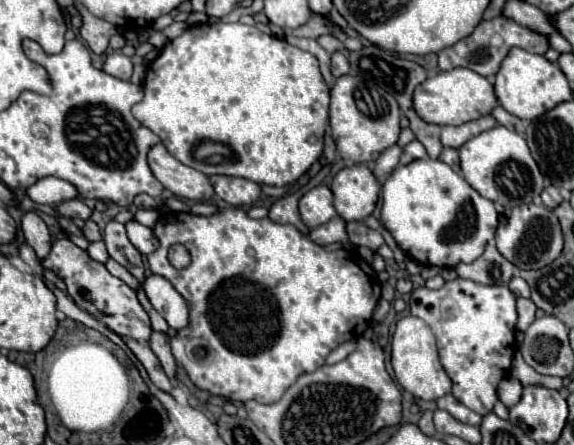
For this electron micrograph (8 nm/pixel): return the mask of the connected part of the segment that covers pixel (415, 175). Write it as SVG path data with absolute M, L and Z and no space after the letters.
M432 158L414 160L412 164L400 166L392 172L392 176L382 186L382 224L390 230L396 244L414 260L426 266L440 266L440 268L454 268L460 262L470 264L478 260L488 244L488 240L496 234L498 212L490 200L480 196L464 178L460 178L448 164Z

